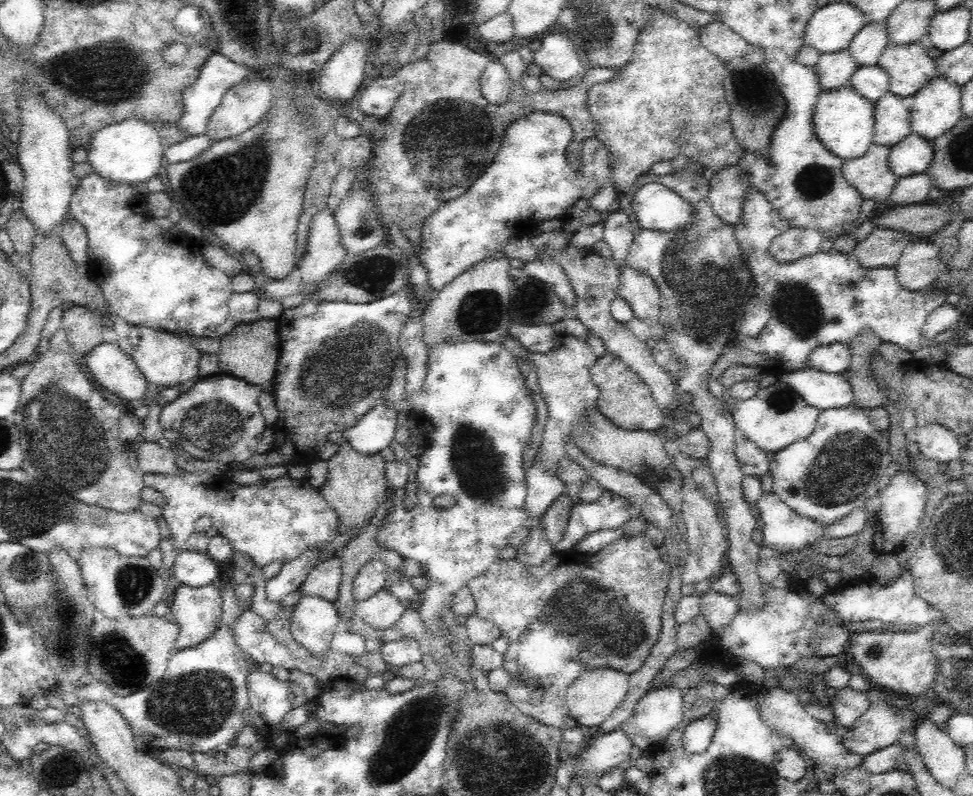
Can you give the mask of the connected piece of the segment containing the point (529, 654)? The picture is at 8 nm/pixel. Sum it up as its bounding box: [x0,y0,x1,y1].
[468,534,673,727]

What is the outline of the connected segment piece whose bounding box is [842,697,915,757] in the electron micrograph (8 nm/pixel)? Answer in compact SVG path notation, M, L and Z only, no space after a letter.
M872 698L868 710L846 729L843 745L863 757L898 743L902 731L912 728L915 718L900 717L885 698Z

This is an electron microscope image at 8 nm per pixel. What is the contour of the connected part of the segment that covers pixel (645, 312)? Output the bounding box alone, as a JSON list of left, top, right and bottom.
[618,262,661,320]

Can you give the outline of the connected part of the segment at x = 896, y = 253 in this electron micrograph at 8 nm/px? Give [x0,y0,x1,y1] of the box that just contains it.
[854,226,910,268]

